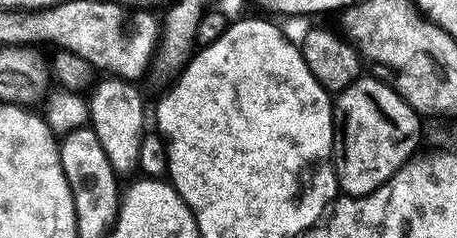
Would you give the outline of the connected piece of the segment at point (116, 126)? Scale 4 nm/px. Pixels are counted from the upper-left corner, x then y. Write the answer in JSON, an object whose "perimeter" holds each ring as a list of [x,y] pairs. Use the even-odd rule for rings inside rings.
{"perimeter":[[[101,77],[92,84],[93,96],[88,96],[88,122],[93,128],[107,161],[111,161],[118,176],[125,177],[128,171],[136,172],[139,161],[141,138],[147,133],[145,127],[145,103],[137,92],[136,82],[120,77]],[[101,79],[101,80],[100,80]]]}

